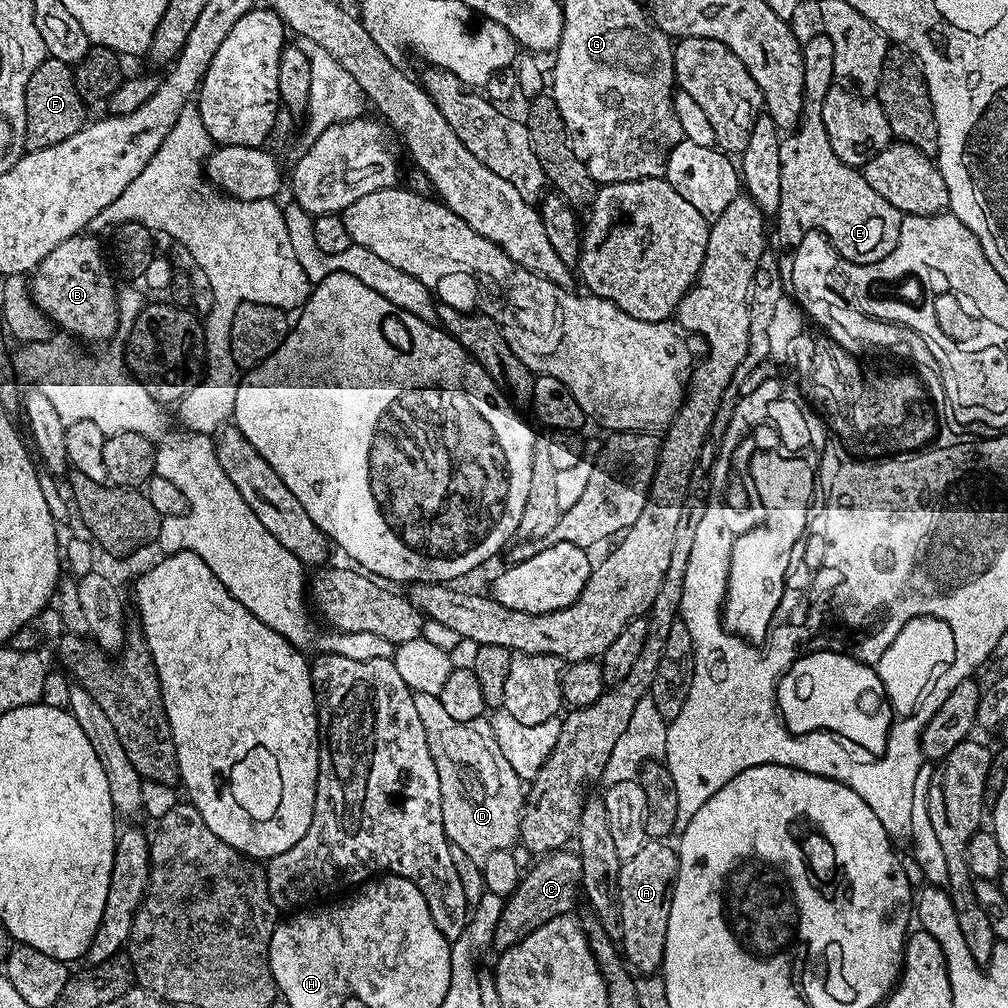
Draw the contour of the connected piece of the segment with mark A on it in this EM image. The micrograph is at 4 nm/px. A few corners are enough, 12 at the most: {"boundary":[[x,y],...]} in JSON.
{"boundary":[[645,839],[620,865],[622,955],[661,971],[680,858]]}

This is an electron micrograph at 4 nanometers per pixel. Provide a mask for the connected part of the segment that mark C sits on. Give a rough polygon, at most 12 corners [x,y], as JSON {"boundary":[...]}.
{"boundary":[[575,851],[541,855],[507,897],[497,949],[512,948],[582,896]]}

